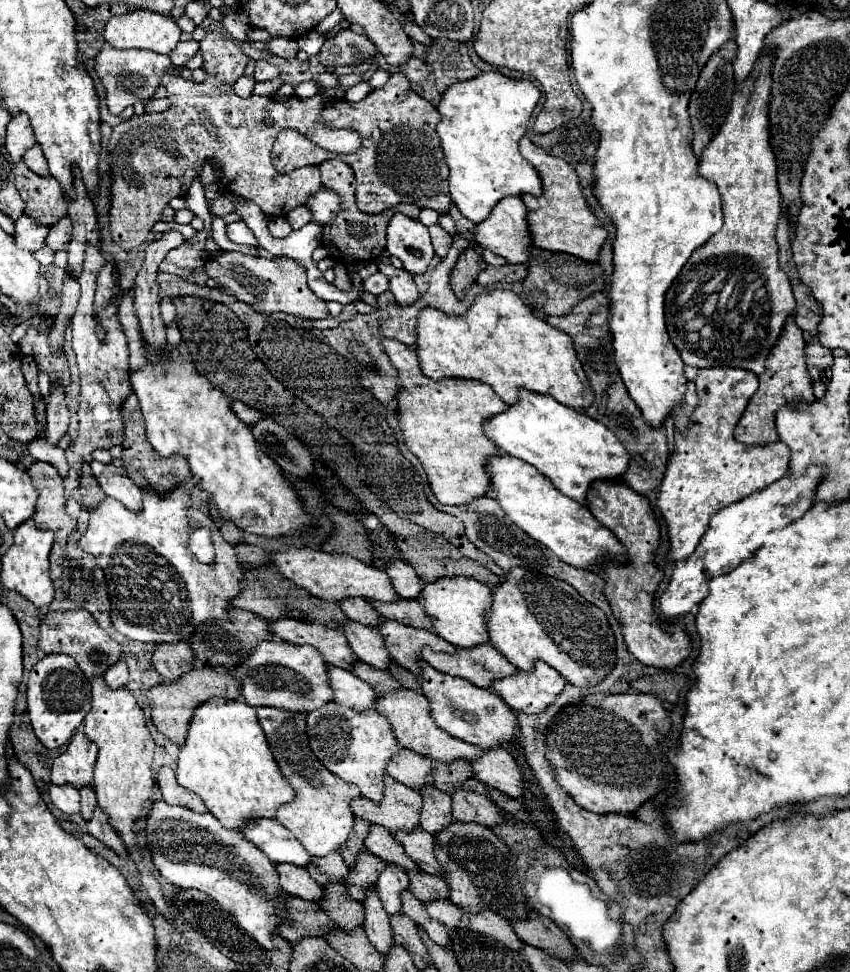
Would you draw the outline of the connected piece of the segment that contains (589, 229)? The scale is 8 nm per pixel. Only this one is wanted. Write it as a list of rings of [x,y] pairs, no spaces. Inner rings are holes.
[[[528,137],[520,139],[520,153],[528,163],[532,163],[536,167],[540,181],[542,181],[540,197],[532,197],[532,195],[522,197],[522,201],[528,209],[528,227],[530,227],[532,245],[536,245],[540,249],[548,249],[548,251],[570,253],[584,261],[596,261],[598,249],[604,243],[608,231],[600,225],[600,221],[588,209],[588,205],[580,193],[576,171],[564,159],[552,157],[544,149],[536,147]]]

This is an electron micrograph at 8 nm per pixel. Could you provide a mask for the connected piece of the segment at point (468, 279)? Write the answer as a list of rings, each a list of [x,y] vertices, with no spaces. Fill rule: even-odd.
[[[468,247],[464,249],[464,253],[460,253],[452,269],[452,291],[456,293],[456,297],[464,297],[464,291],[470,287],[472,281],[476,281],[476,275],[482,269],[486,269],[486,261],[482,259],[482,255],[478,255],[474,247]]]

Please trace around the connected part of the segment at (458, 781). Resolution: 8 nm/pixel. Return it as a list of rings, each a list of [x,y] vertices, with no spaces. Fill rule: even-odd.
[[[456,759],[448,765],[436,761],[432,769],[432,785],[448,795],[452,795],[458,787],[468,791],[478,791],[482,787],[480,779],[472,773],[470,763],[464,759]]]

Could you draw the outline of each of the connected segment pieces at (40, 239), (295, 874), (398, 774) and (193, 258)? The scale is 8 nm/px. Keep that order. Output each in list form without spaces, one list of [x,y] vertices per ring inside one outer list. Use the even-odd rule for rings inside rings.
[[[22,215],[14,223],[14,243],[18,249],[38,251],[40,247],[44,247],[46,235],[48,235],[48,227],[40,225],[38,221],[30,219],[28,215]]]
[[[274,863],[280,879],[280,887],[292,895],[298,895],[308,901],[316,901],[322,897],[322,887],[312,881],[306,869],[300,869],[298,865],[280,865]]]
[[[400,747],[396,757],[392,757],[392,761],[388,763],[386,773],[392,779],[396,779],[412,789],[418,789],[418,787],[430,783],[432,763],[434,761],[430,757],[418,757],[416,753],[412,753],[412,749]]]
[[[200,231],[194,239],[190,239],[192,245],[180,245],[172,251],[168,251],[166,261],[174,263],[176,267],[186,267],[186,269],[196,269],[198,265],[204,263],[206,251],[204,251],[204,243],[206,243],[208,235],[204,231]]]

